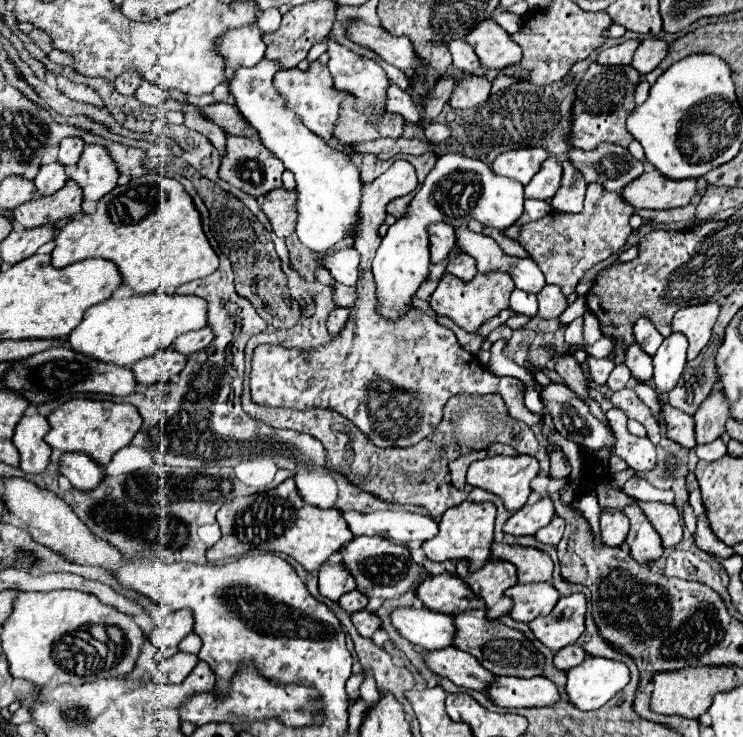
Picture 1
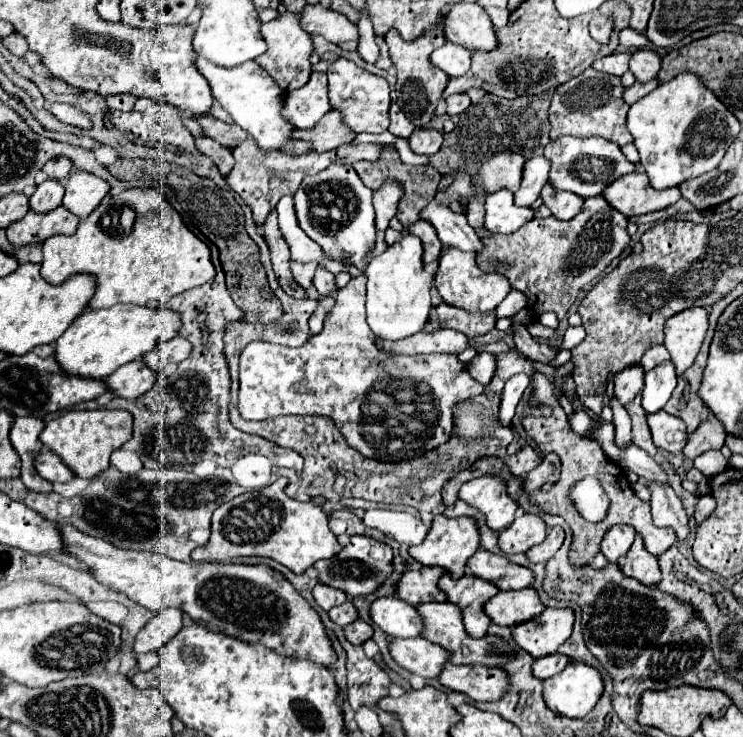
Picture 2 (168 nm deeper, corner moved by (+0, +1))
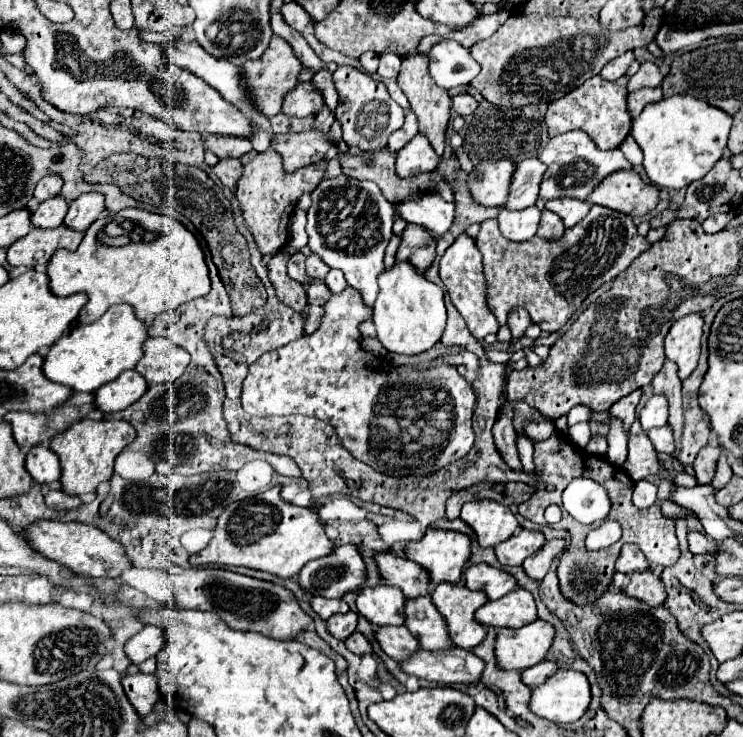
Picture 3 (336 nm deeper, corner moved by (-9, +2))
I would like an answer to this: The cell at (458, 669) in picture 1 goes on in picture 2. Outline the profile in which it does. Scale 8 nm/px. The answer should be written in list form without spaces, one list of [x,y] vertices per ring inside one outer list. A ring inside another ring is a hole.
[[[393,637],[389,641],[389,653],[403,669],[421,677],[437,677],[449,661],[449,653],[443,647],[423,637]]]

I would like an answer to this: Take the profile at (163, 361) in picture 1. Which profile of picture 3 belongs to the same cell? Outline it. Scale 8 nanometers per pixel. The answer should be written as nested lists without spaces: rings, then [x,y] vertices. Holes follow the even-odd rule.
[[[124,370],[116,380],[104,384],[94,394],[94,402],[102,412],[118,412],[140,400],[148,390],[148,382],[136,370]]]

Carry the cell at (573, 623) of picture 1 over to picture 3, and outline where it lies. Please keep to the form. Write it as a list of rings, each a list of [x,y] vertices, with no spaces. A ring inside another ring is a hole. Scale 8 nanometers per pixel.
[[[536,620],[520,630],[498,630],[496,658],[504,670],[526,670],[542,662],[556,638],[556,628],[550,622]]]

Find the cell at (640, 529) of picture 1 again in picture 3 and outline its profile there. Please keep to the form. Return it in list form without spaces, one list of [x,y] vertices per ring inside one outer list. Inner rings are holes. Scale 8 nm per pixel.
[[[650,568],[640,570],[640,572],[632,572],[630,574],[630,586],[626,588],[626,592],[628,592],[628,596],[640,598],[640,600],[648,602],[650,606],[664,604],[664,598],[666,598],[662,578],[656,576]]]

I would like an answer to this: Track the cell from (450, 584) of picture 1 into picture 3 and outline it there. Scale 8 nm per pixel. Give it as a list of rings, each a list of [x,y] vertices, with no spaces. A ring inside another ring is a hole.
[[[394,552],[378,554],[376,562],[378,562],[384,582],[400,588],[406,594],[406,598],[428,596],[430,574],[416,562],[408,558],[398,558]]]

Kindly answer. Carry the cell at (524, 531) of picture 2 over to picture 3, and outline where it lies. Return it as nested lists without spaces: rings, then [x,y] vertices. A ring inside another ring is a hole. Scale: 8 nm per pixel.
[[[518,530],[512,538],[496,546],[496,556],[504,566],[520,566],[530,554],[544,546],[546,538],[536,530]]]

